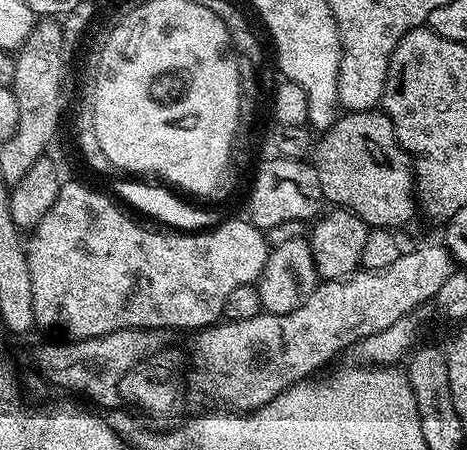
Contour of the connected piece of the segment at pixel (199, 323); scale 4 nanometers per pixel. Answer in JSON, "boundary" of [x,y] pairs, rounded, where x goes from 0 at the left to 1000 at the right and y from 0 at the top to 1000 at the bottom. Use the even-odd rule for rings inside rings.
{"boundary":[[[135,404],[111,464],[71,504],[66,522],[73,524],[60,531],[56,569],[69,607],[75,720],[99,736],[118,736],[124,742],[118,747],[135,756],[195,753],[285,727],[375,727],[381,736],[415,740],[469,716],[488,651],[514,642],[514,633],[550,631],[565,607],[582,551],[563,507],[546,504],[533,484],[486,484],[450,511],[422,518],[328,513],[276,487],[259,469],[263,462],[229,433],[176,407]]]}

